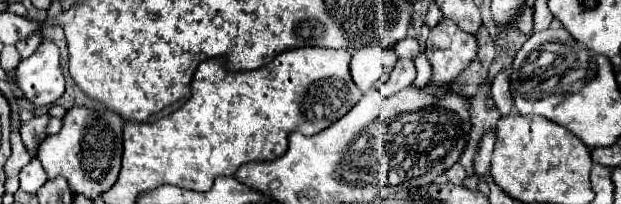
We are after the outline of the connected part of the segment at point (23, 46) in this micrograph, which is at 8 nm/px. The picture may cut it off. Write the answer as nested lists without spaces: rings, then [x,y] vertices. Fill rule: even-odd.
[[[36,32],[36,34],[32,34],[30,38],[18,42],[18,44],[16,44],[16,50],[18,50],[18,54],[20,54],[20,60],[32,56],[32,52],[40,46],[40,42],[42,42],[42,34],[40,34],[40,32]]]

